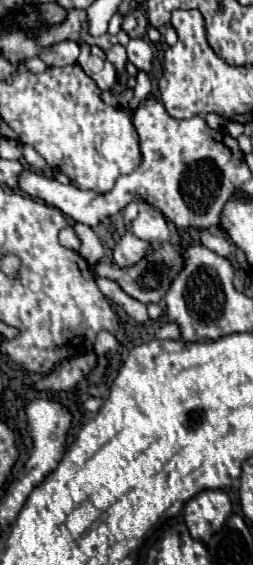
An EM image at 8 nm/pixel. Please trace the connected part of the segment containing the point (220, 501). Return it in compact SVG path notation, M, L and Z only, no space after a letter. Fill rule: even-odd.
M205 490L185 504L185 524L195 540L209 542L231 516L231 500L221 490Z

